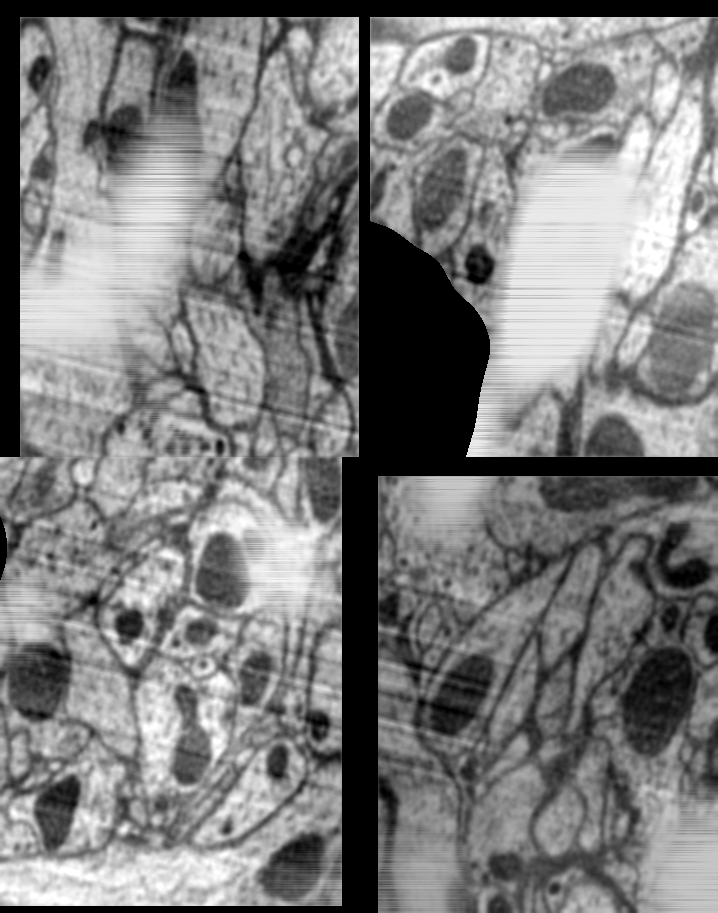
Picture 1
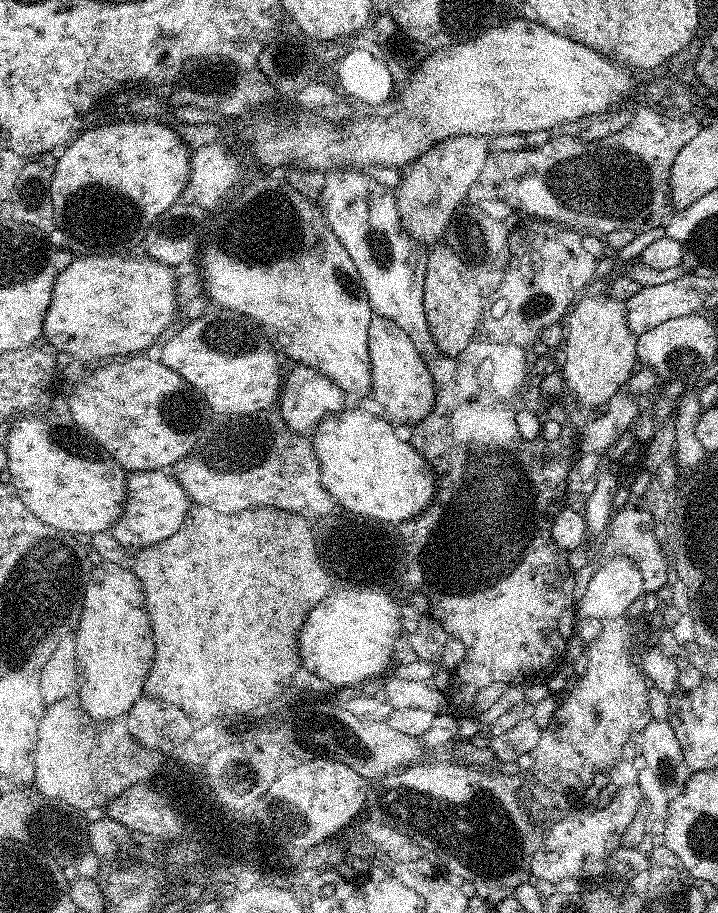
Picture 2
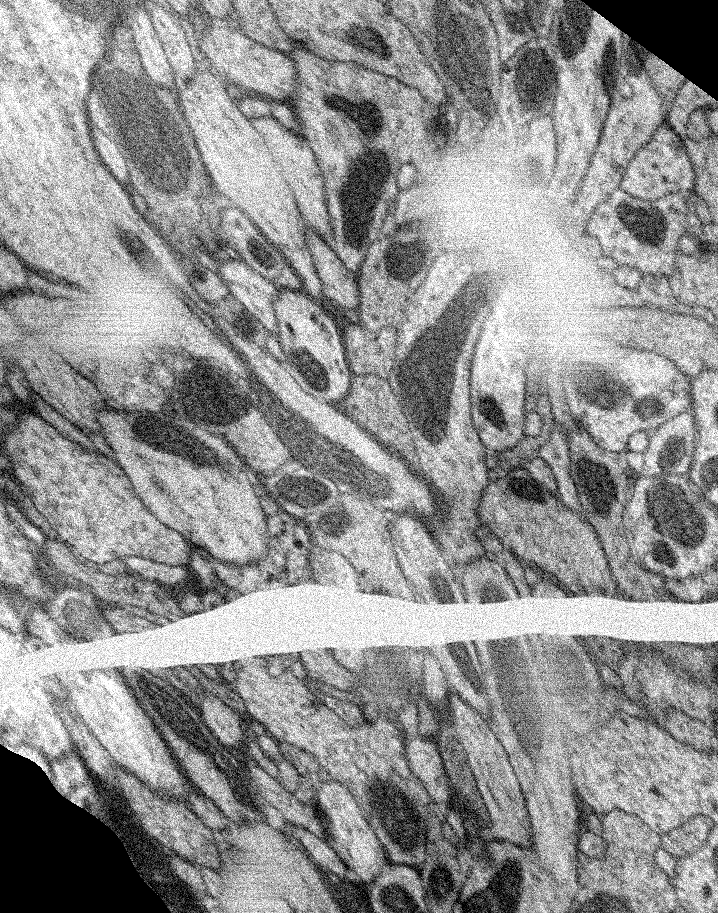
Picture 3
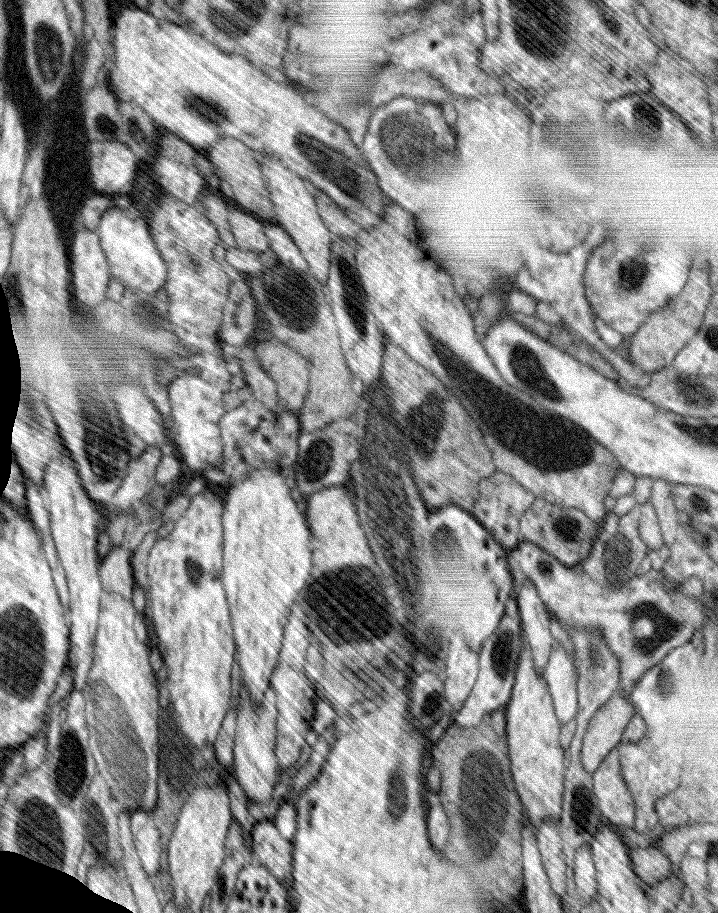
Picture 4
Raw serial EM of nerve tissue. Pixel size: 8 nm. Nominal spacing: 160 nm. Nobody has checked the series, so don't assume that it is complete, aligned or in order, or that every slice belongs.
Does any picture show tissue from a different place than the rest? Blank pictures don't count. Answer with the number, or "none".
2

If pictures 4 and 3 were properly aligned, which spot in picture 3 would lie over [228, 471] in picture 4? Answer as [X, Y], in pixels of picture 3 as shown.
[207, 546]

